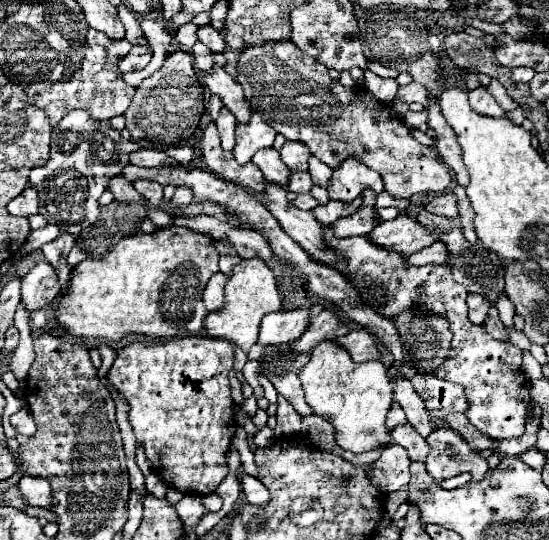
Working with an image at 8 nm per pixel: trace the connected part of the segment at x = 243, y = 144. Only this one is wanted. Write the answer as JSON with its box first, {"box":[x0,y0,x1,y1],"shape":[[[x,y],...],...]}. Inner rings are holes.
{"box":[232,114,276,164],"shape":[[[252,114],[250,124],[236,126],[236,148],[232,150],[232,154],[238,164],[248,164],[258,150],[270,148],[274,144],[274,138],[276,130],[258,114]]]}

